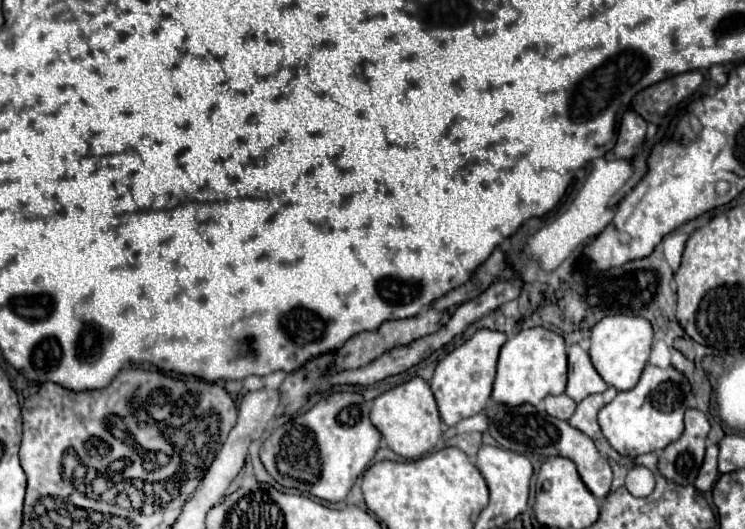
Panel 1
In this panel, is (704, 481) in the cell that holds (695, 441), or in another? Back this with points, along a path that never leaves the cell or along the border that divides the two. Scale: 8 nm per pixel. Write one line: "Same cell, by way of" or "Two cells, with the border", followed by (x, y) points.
Two cells, with the border (693, 485), (694, 481), (696, 480), (697, 474), (699, 473), (700, 467), (703, 465), (705, 450), (708, 441)

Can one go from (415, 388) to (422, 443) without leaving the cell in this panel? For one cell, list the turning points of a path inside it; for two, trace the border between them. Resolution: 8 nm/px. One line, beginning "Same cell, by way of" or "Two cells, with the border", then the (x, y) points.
Same cell, by way of (415, 443)

